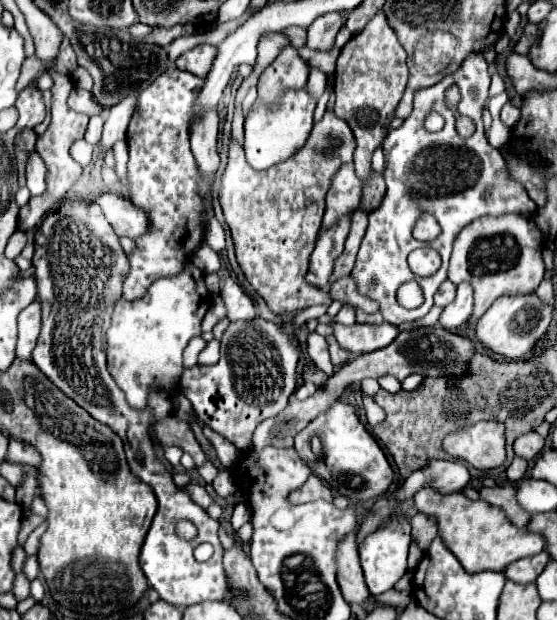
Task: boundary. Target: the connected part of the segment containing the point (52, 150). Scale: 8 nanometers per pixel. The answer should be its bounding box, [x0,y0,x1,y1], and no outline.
[18,69,88,231]

